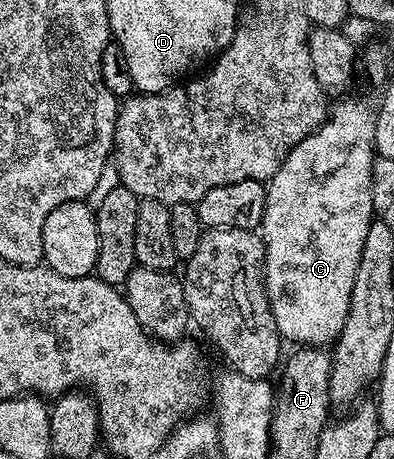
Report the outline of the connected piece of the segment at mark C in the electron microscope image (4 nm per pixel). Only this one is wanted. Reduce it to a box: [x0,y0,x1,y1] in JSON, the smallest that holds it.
[260,94,378,346]

